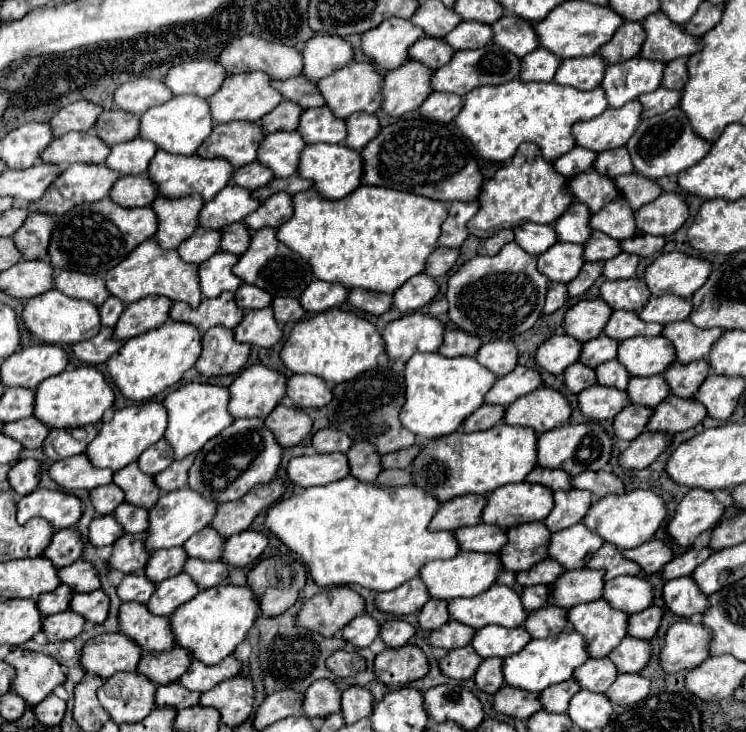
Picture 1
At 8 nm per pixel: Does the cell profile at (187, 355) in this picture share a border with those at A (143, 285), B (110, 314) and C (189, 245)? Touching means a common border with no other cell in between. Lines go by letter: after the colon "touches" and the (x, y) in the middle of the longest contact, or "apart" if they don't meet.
A: apart
B: apart
C: apart

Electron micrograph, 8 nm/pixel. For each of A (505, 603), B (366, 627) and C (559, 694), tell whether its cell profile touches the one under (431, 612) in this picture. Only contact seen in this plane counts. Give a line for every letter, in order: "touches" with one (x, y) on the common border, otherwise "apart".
A: touches (448, 611)
B: apart
C: apart

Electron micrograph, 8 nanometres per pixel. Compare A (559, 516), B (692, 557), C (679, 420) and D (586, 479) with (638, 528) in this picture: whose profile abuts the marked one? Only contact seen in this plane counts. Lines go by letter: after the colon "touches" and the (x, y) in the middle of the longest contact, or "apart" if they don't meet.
A: touches (587, 510)
B: apart
C: apart
D: touches (609, 494)

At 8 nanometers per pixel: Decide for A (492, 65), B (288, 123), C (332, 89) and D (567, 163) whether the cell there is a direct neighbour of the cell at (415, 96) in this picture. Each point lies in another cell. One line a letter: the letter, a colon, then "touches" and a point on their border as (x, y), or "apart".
A: touches (429, 81)
B: apart
C: touches (380, 91)
D: apart

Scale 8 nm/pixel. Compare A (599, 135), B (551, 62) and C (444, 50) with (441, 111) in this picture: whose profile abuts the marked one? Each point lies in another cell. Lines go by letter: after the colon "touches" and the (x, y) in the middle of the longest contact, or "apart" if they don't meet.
A: apart
B: apart
C: apart

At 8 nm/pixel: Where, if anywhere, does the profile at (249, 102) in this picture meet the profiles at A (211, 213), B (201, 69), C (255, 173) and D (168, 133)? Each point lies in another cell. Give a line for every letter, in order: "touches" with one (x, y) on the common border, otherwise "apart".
A: apart
B: touches (218, 89)
C: apart
D: touches (209, 111)

